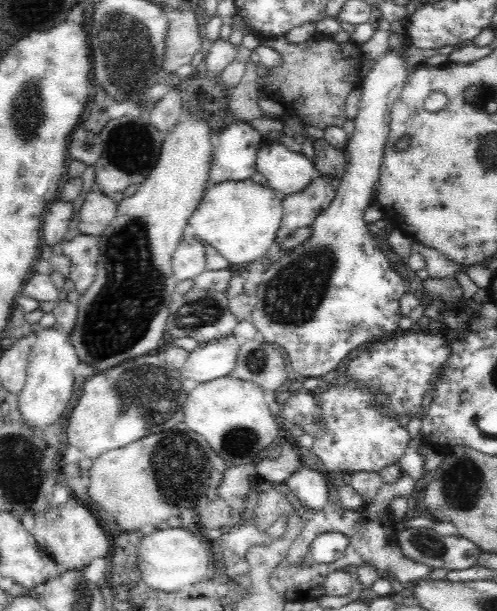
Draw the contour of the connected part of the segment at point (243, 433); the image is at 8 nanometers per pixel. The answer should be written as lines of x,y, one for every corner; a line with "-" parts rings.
230,376
198,384
184,401
183,427
204,437
212,451
226,461
226,466
250,464
258,452
278,438
276,418
270,414
263,396
260,386

